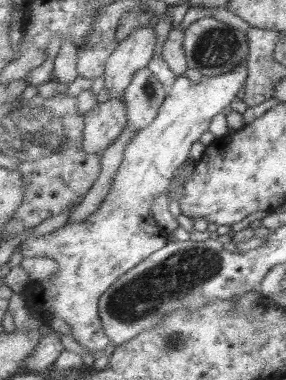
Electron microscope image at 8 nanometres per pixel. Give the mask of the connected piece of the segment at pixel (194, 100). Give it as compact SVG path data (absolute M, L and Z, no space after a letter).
M241 63L231 72L216 77L206 77L194 83L187 75L177 78L163 102L157 118L147 128L140 130L132 138L118 173L114 176L113 186L99 210L85 221L66 224L62 228L40 237L29 237L19 246L23 258L46 257L57 264L56 274L43 283L31 282L23 292L29 310L37 312L41 322L48 323L53 317L65 322L71 328L71 337L88 350L102 351L112 344L101 324L100 298L117 282L120 276L136 268L154 253L167 246L168 231L165 232L151 214L151 204L159 194L169 195L175 176L191 160L191 150L197 140L209 130L211 120L217 114L226 113L235 96L242 96L248 79L248 66Z

